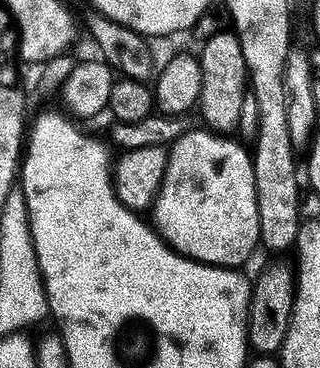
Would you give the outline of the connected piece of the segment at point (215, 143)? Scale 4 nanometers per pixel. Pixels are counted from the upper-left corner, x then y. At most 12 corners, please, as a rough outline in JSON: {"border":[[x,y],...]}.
{"border":[[192,129],[153,226],[192,264],[243,269],[262,242],[253,155]]}

